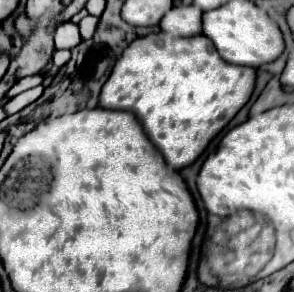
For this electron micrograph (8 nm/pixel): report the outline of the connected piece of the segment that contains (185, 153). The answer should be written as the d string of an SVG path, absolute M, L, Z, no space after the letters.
M160 32L136 38L136 42L130 42L130 46L126 46L124 54L120 54L120 58L116 60L110 78L102 86L100 106L108 110L134 112L152 144L164 156L166 164L174 170L180 170L190 166L206 150L210 140L240 112L240 108L252 96L254 82L254 68L224 62L212 48L212 42L208 42L202 34L190 38L172 38Z

